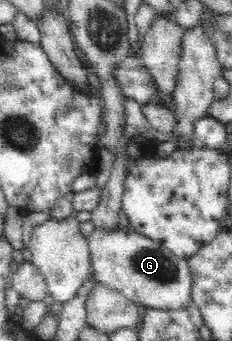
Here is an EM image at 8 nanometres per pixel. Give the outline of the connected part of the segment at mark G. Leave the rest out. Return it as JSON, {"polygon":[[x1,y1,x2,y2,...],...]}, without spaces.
{"polygon":[[94,228,93,232,85,237,90,252,89,281,100,283,119,291,124,297,135,301,141,309,182,309,192,302,192,276,187,259,180,259,160,242,136,233,130,228]]}

